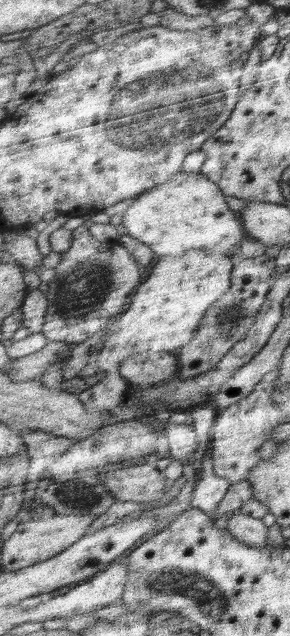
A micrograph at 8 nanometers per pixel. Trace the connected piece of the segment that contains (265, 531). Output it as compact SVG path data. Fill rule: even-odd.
M237 512L229 521L228 528L234 533L234 536L250 546L267 548L269 546L269 527L261 519Z

